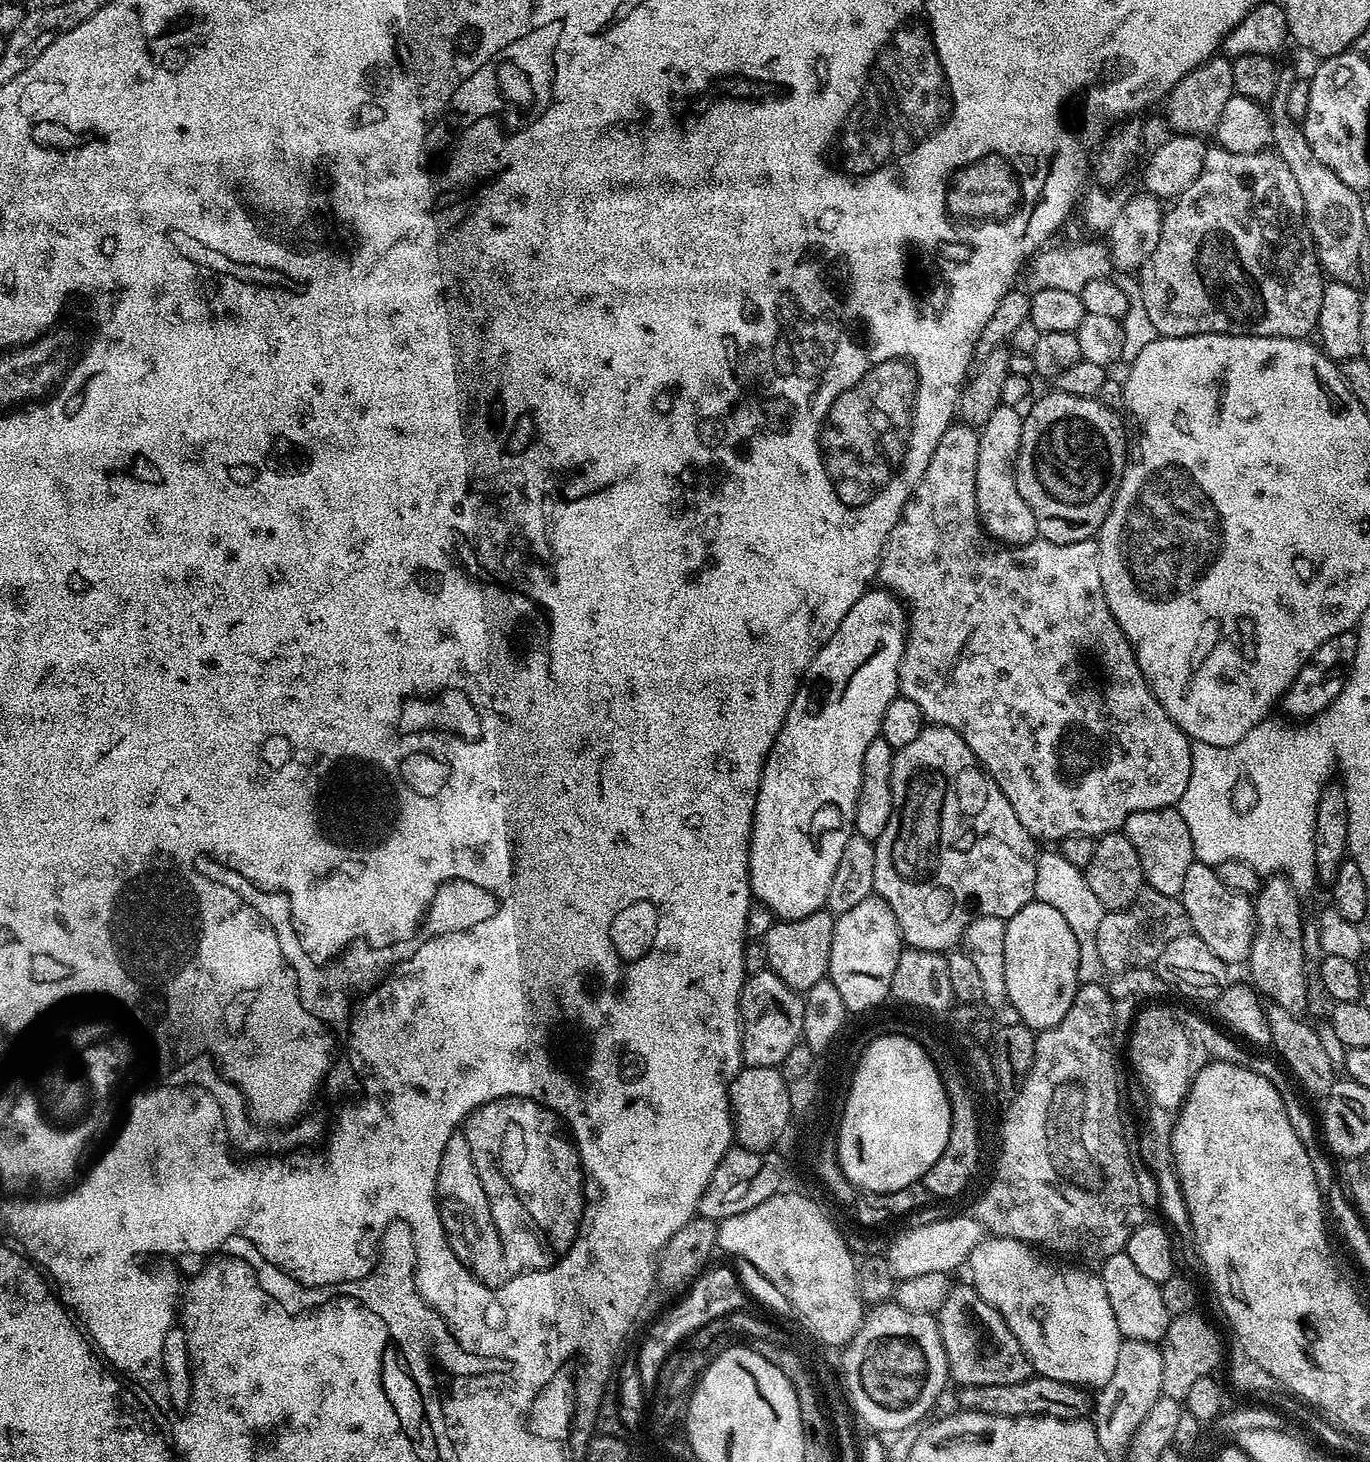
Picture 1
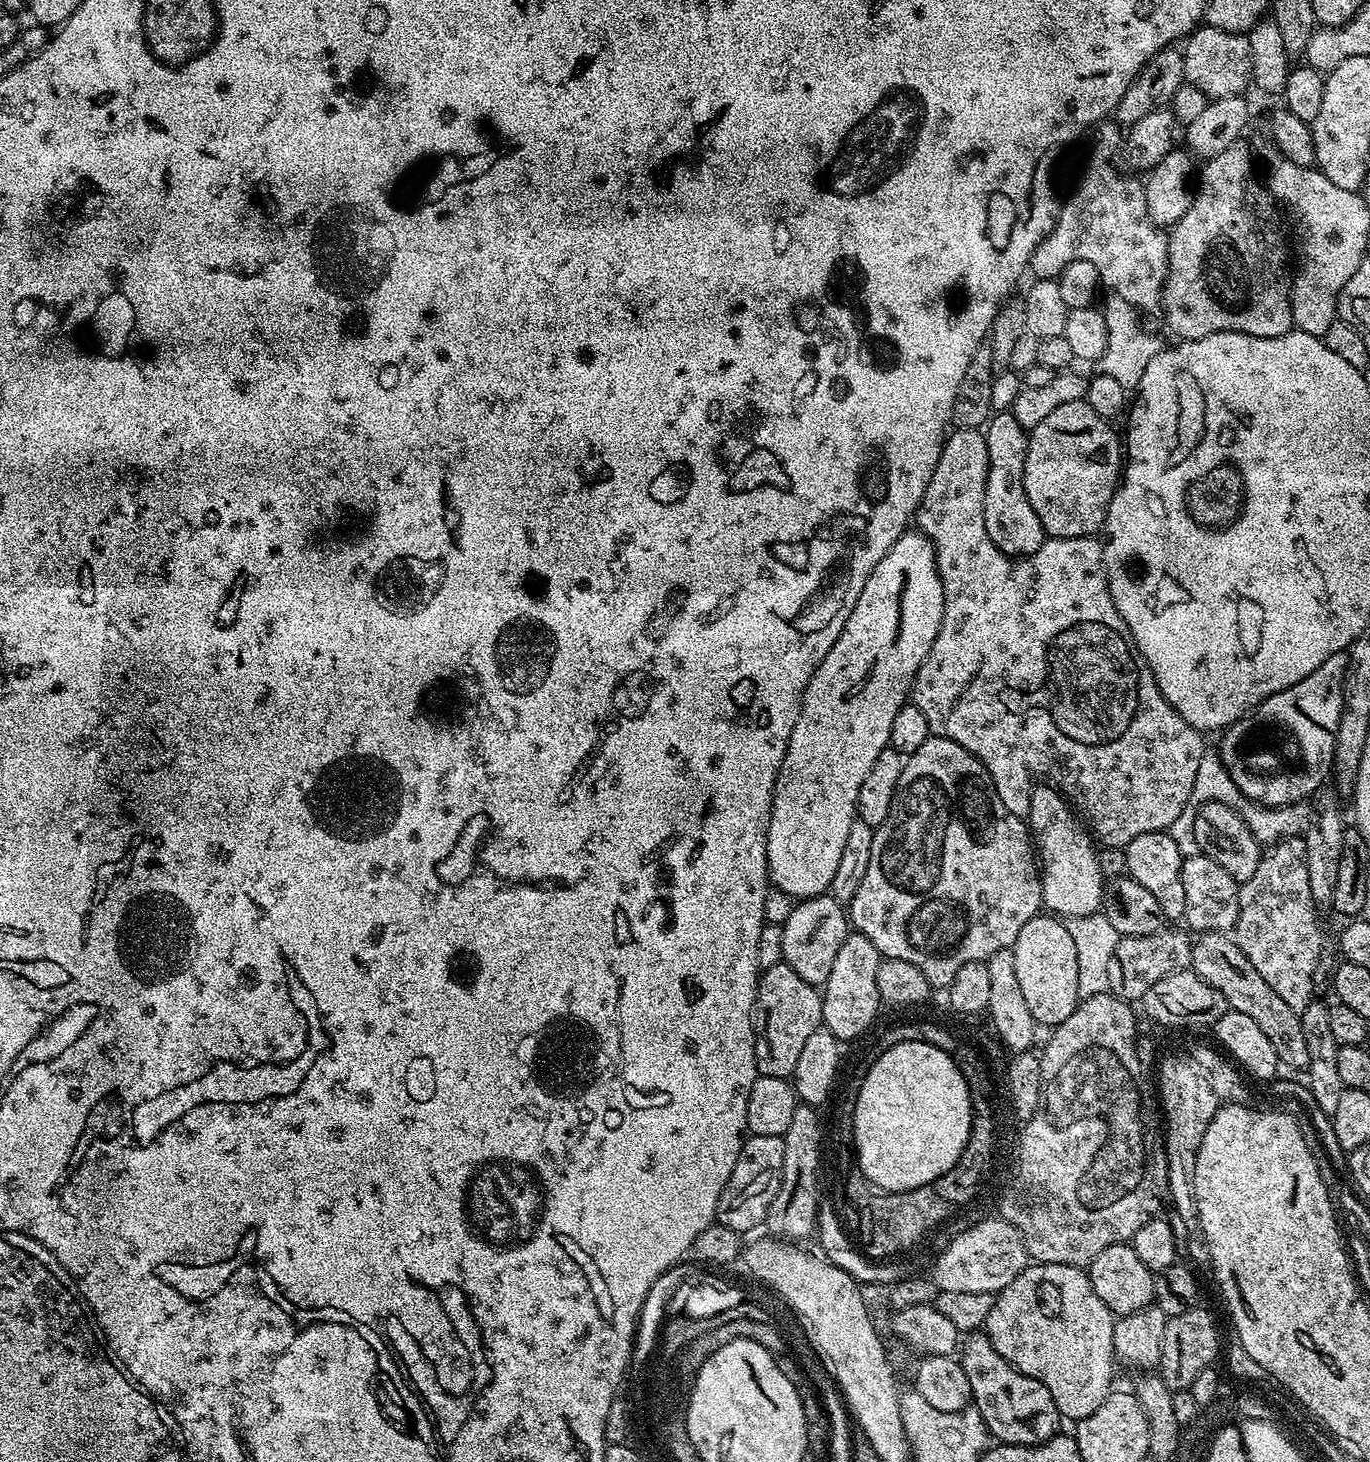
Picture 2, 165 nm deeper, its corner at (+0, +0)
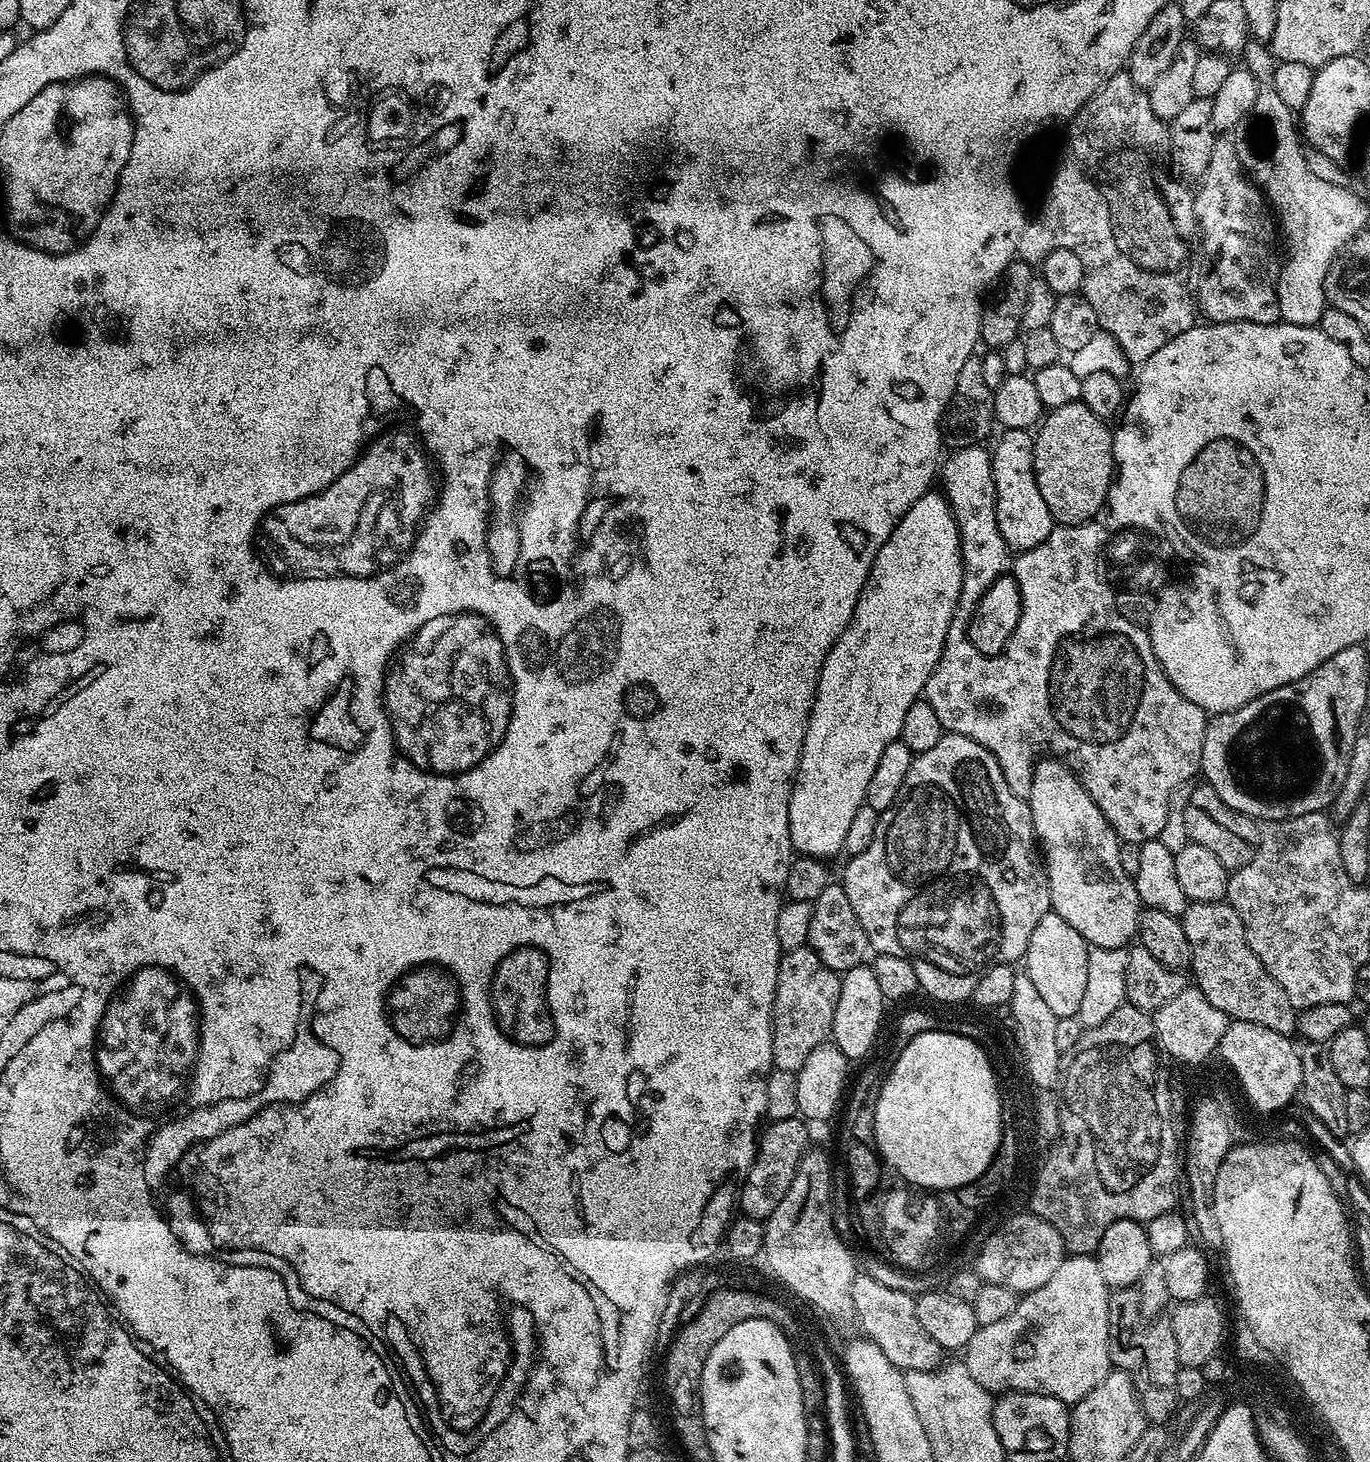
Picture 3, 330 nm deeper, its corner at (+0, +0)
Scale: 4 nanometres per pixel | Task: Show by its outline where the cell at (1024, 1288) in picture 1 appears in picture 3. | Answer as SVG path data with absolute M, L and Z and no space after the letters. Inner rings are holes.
M1069 1255L1062 1262L1062 1266L1058 1266L1058 1270L1054 1270L1054 1274L1051 1275L1050 1280L1044 1286L1038 1286L1038 1290L1033 1292L1023 1293L1017 1299L1014 1310L1010 1310L1010 1314L1006 1314L1006 1318L994 1322L991 1326L977 1327L975 1334L970 1338L967 1348L963 1349L962 1363L966 1366L966 1370L970 1370L970 1378L974 1378L974 1382L978 1382L978 1386L982 1386L990 1393L1033 1392L1034 1394L1053 1396L1069 1406L1077 1404L1079 1400L1086 1398L1086 1394L1090 1394L1090 1390L1094 1390L1094 1386L1098 1386L1098 1382L1102 1382L1102 1378L1106 1378L1110 1371L1110 1361L1108 1359L1109 1295L1108 1283L1102 1278L1102 1270L1098 1266L1095 1255Z

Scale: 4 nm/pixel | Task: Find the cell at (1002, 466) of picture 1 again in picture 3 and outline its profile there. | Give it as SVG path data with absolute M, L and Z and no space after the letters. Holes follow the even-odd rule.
M1006 428L999 433L996 445L991 445L992 477L994 478L994 494L996 495L996 521L1002 538L1013 553L1019 554L1036 548L1051 534L1054 521L1050 514L1050 506L1042 498L1042 490L1038 490L1038 482L1034 474L1033 433L1026 428Z

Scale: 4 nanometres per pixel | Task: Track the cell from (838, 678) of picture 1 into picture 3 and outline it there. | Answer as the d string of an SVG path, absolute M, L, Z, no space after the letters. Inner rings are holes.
M929 490L925 496L918 498L918 502L914 502L914 506L910 506L910 510L906 510L906 514L900 519L898 526L882 546L882 550L878 550L868 575L868 581L864 583L864 589L856 603L854 614L822 666L822 674L816 687L816 697L812 703L812 713L808 719L808 729L802 746L800 765L796 771L796 778L792 786L792 797L790 798L790 838L793 849L801 857L812 857L815 860L828 862L831 856L841 855L844 852L844 843L850 821L864 805L866 786L870 786L870 778L878 766L878 758L882 758L882 750L886 750L886 746L890 746L890 742L899 740L902 721L906 719L906 710L910 710L910 706L914 706L914 702L921 699L926 682L942 654L948 627L952 621L952 616L956 613L956 603L960 601L963 577L964 563L960 553L960 531L956 525L952 508L948 505L947 496L939 491Z

